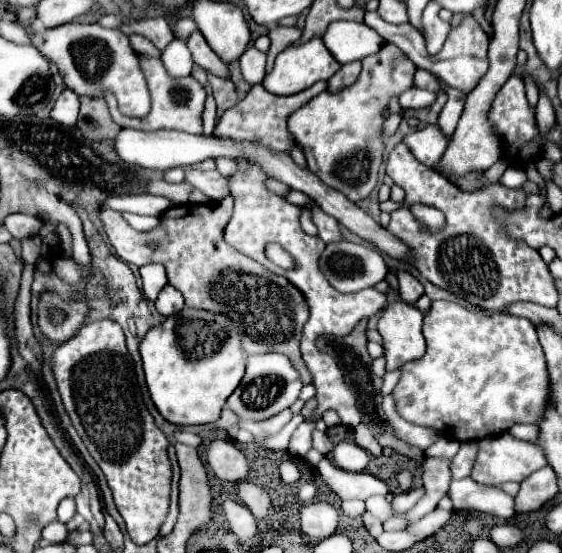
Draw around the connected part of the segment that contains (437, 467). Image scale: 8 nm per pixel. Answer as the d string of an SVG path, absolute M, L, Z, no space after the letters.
M426 459L424 461L424 497L416 503L416 507L408 513L408 521L416 521L426 513L434 511L438 501L448 493L450 485L450 461L446 459Z

